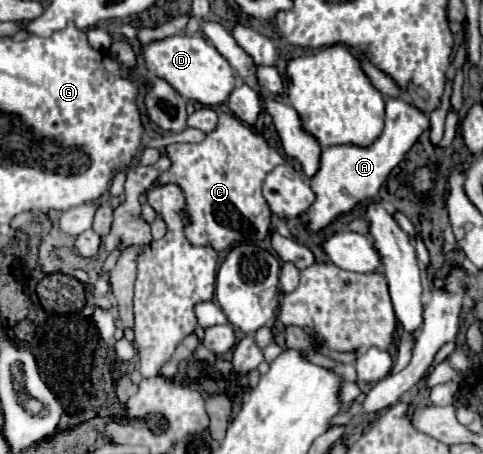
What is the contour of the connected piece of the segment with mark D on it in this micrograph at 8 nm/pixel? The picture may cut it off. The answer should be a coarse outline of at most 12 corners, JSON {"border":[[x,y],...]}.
{"border":[[201,35],[143,51],[147,69],[181,97],[223,105],[229,61]]}

